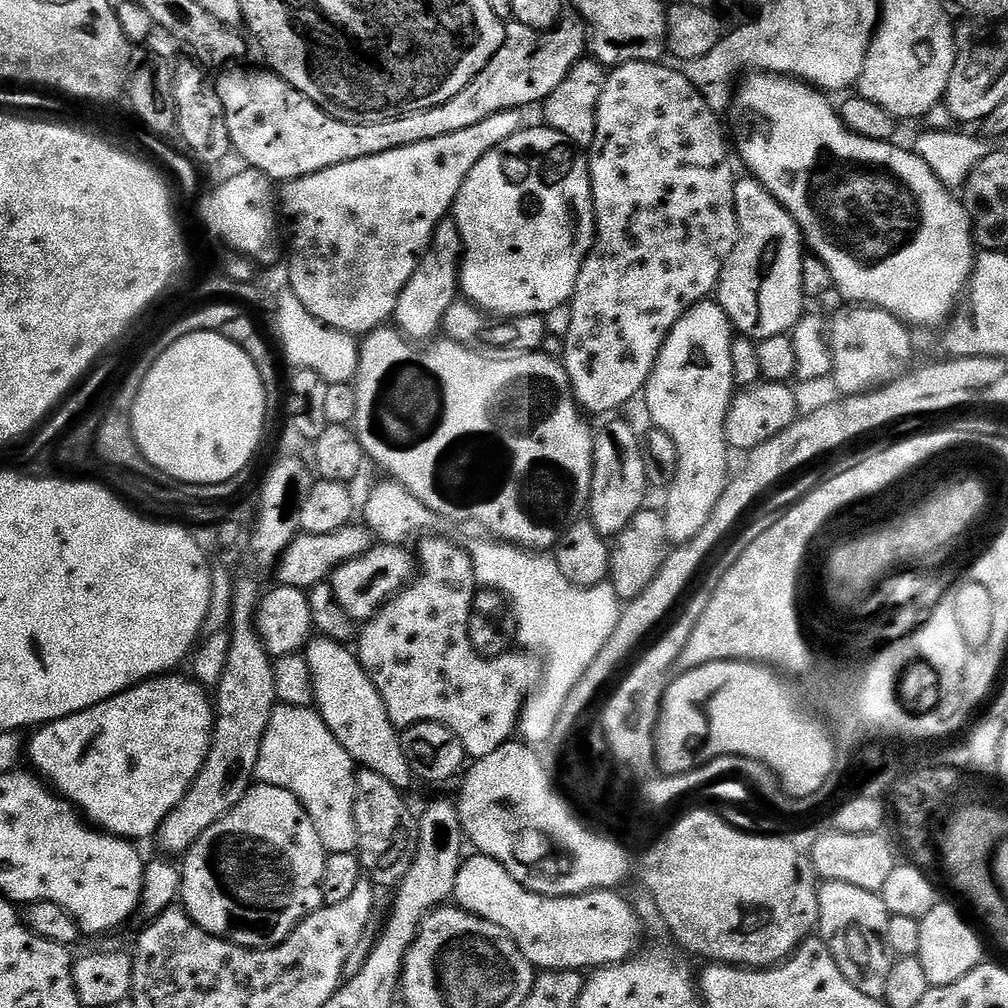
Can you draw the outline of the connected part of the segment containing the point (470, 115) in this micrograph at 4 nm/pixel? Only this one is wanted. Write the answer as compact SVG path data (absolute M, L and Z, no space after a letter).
M512 22L504 29L504 41L499 50L494 54L491 62L484 67L478 75L471 80L462 91L454 94L454 98L450 98L446 102L442 102L433 108L426 110L414 110L410 114L402 114L398 118L390 118L382 122L366 122L365 124L351 124L350 122L342 122L338 118L334 118L330 114L326 114L326 110L322 110L314 102L310 102L310 98L303 96L297 88L292 88L280 76L276 75L271 70L263 70L264 72L228 72L232 70L224 70L220 76L220 81L214 84L214 91L216 97L220 99L226 114L226 126L230 130L230 138L232 139L232 146L235 155L241 156L245 160L249 169L255 170L268 177L273 182L287 182L289 180L297 180L303 176L310 174L318 174L318 170L326 170L330 166L338 166L342 162L350 162L358 158L370 158L374 154L386 154L386 150L402 150L402 146L418 146L418 142L430 142L430 138L442 138L446 134L455 134L457 130L467 130L468 127L474 126L477 122L482 122L486 118L490 118L490 114L498 114L502 110L510 110L518 108L521 110L527 109L527 104L536 104L536 106L543 105L544 99L550 94L554 94L554 90L558 90L558 86L562 86L562 82L566 78L566 74L570 74L572 67L578 63L579 60L585 55L586 52L586 28L583 23L568 24L569 22L561 23L555 28L547 30L537 30L528 27L527 24L519 22Z

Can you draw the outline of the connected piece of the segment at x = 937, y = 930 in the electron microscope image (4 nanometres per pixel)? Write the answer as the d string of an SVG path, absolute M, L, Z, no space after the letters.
M937 902L934 910L920 919L918 934L918 954L922 970L926 973L929 986L950 986L958 978L966 978L985 959L984 948L980 945L980 936L964 921L964 916L952 904Z

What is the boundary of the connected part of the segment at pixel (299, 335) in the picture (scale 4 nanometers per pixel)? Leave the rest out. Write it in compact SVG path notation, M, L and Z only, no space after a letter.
M290 290L283 291L276 296L276 332L280 335L280 348L284 351L285 358L293 364L291 367L296 370L314 370L314 374L318 374L329 385L355 381L356 371L360 369L360 344L357 337L323 324L321 320L314 318L314 314L310 314L310 310L306 310L306 306L302 306L302 302L298 302L298 294Z

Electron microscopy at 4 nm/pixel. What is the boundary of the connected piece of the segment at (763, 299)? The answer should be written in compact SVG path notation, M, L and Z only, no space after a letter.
M747 179L736 181L734 202L738 238L720 275L718 303L741 337L759 342L791 333L805 315L802 262L806 248L800 227L778 198L756 179Z

